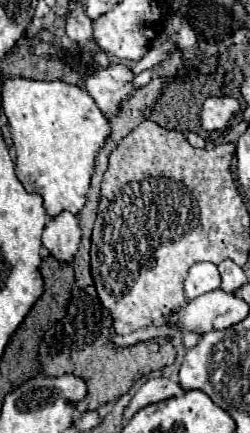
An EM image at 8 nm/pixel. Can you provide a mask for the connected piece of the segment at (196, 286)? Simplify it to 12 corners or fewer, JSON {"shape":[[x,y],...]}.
{"shape":[[196,263],[184,281],[186,299],[220,287],[214,263]]}

